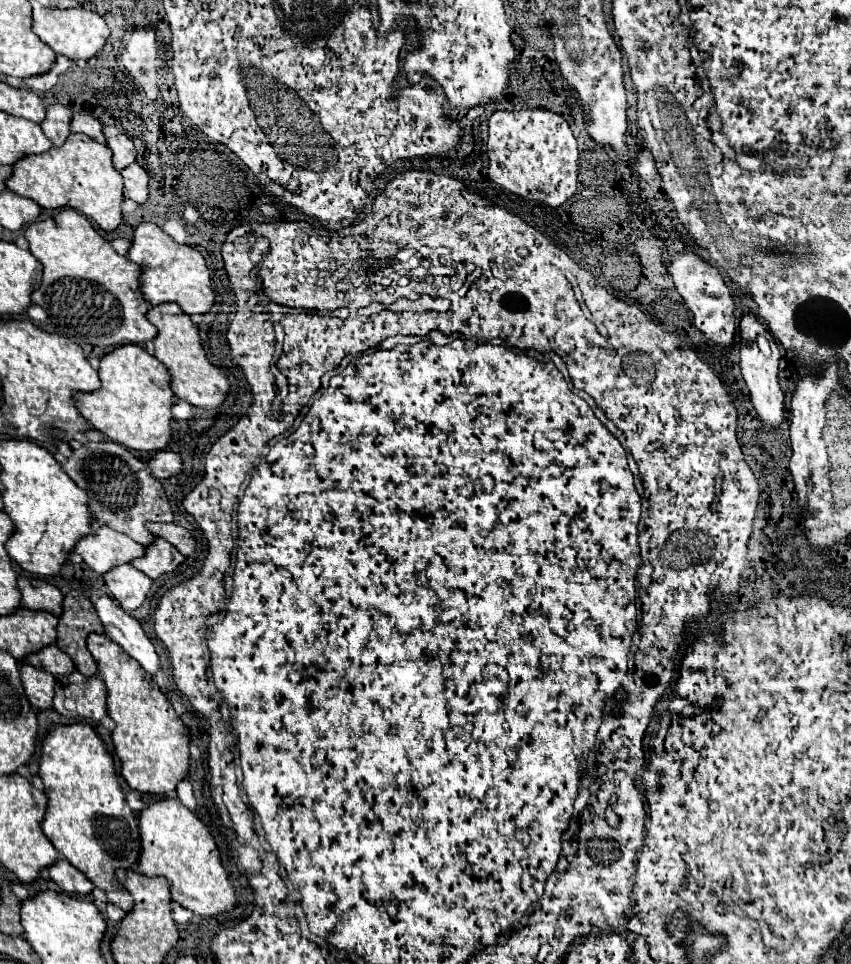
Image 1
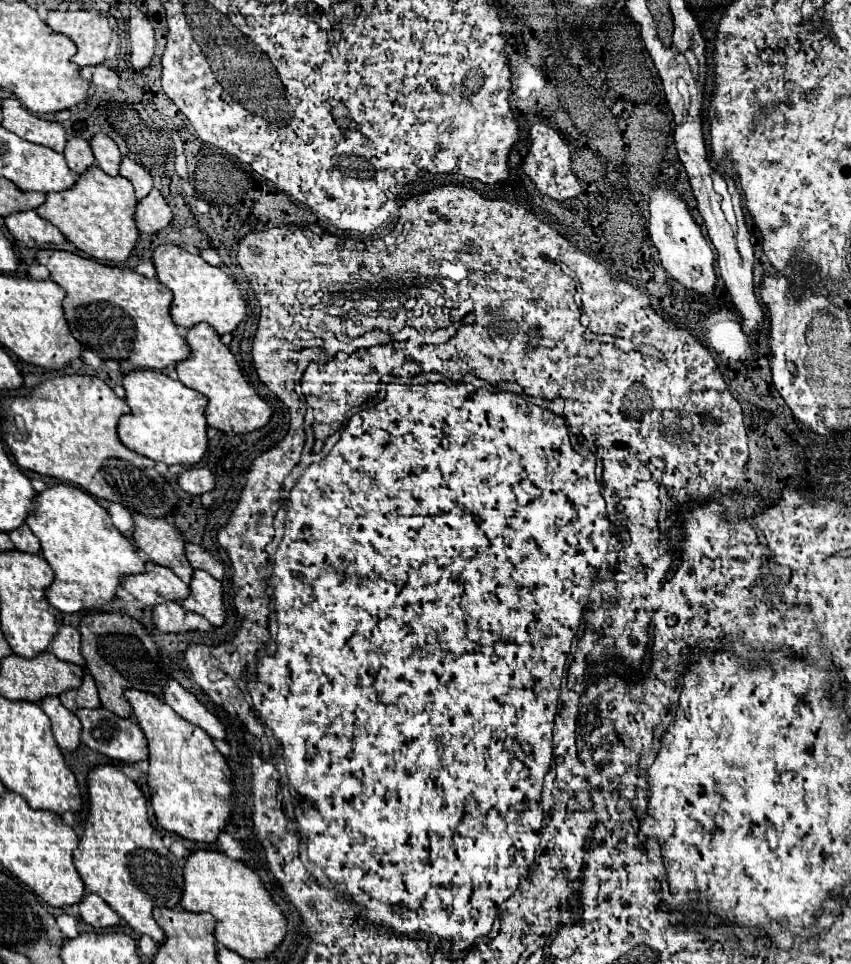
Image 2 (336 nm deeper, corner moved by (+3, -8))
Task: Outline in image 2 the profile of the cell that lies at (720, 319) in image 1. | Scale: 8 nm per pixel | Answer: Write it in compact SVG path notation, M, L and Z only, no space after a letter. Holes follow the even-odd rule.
M659 184L651 192L649 202L649 234L651 242L655 244L663 268L675 278L679 284L683 284L689 290L695 290L699 294L711 294L715 290L717 278L715 278L715 254L709 248L707 240L701 234L701 226L693 220L687 204L681 200L681 194L673 192L671 184Z

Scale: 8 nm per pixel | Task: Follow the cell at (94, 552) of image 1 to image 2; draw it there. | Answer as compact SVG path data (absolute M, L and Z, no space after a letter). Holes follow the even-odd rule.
M155 566L153 570L141 572L141 576L127 576L123 588L145 606L175 602L189 596L189 586L165 566Z

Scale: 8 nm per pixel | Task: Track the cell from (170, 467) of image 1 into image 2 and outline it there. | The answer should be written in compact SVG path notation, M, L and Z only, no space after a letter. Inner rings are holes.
M189 468L183 474L179 474L177 484L181 486L183 492L187 494L203 494L213 490L215 486L215 476L209 468Z

